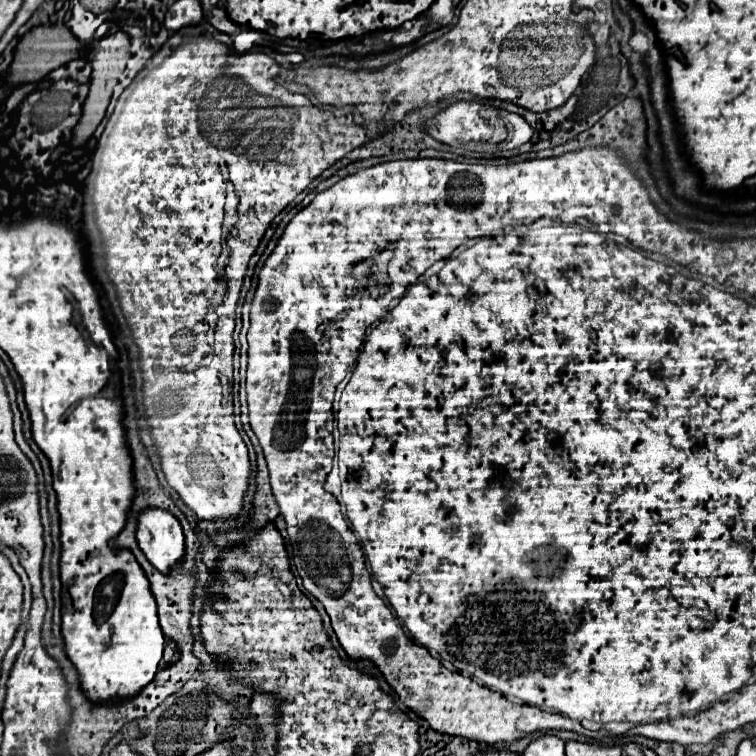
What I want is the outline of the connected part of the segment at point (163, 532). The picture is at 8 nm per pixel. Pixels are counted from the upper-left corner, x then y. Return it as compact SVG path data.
M145 510L139 516L137 542L147 560L163 574L169 574L175 564L183 562L185 536L181 524L165 510Z

